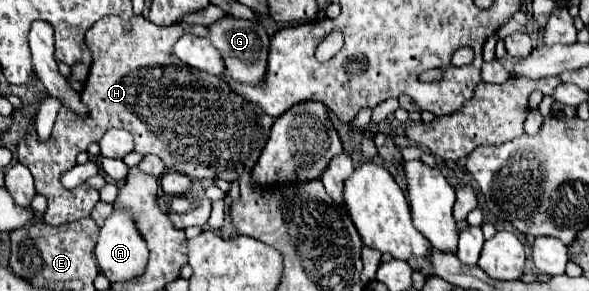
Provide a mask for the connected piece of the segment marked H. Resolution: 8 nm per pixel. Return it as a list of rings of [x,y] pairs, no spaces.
[[[106,16],[86,32],[86,45],[92,52],[92,68],[84,82],[84,90],[80,92],[80,100],[88,106],[88,116],[80,118],[78,114],[72,114],[72,110],[60,108],[52,128],[52,136],[46,142],[38,140],[36,126],[30,124],[26,134],[18,142],[18,150],[16,150],[18,162],[28,166],[34,176],[36,192],[46,196],[48,200],[48,208],[44,212],[46,224],[60,226],[60,224],[90,216],[92,206],[98,202],[98,190],[84,187],[84,184],[74,190],[66,190],[60,184],[60,176],[62,172],[70,170],[76,164],[78,154],[88,150],[92,142],[98,142],[108,128],[128,130],[134,136],[136,152],[144,156],[154,154],[166,164],[166,168],[182,172],[190,178],[214,180],[216,168],[218,168],[218,178],[226,182],[234,182],[240,178],[240,174],[252,170],[268,140],[274,118],[264,114],[258,106],[252,106],[244,98],[236,96],[230,90],[230,86],[218,76],[212,78],[208,72],[182,70],[182,62],[172,54],[172,46],[182,34],[188,34],[188,32],[206,36],[208,30],[204,26],[156,26],[144,16],[132,16],[130,28],[124,30],[120,18]]]

